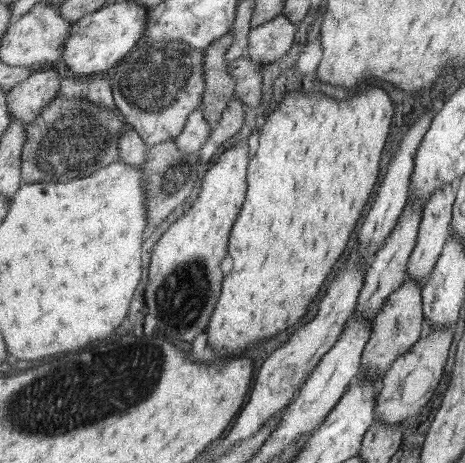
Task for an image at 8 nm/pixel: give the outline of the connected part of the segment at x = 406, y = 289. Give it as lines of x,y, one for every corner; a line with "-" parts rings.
405,275
403,282
383,301
379,312
373,316
371,333
361,351
361,361
359,361
356,378
371,376
371,378
381,379
397,357
409,351
409,347
413,346
423,334
422,289
423,287
419,286
415,280
411,280
411,276
407,278

